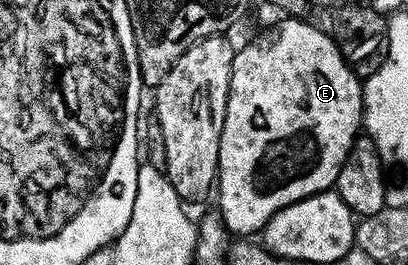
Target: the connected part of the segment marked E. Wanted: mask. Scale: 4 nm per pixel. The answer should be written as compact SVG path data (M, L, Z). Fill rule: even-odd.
M301 17L282 20L255 36L246 47L238 46L233 56L215 184L219 214L233 237L264 232L269 218L287 205L330 190L363 127L363 83L349 68L332 34L324 35Z

